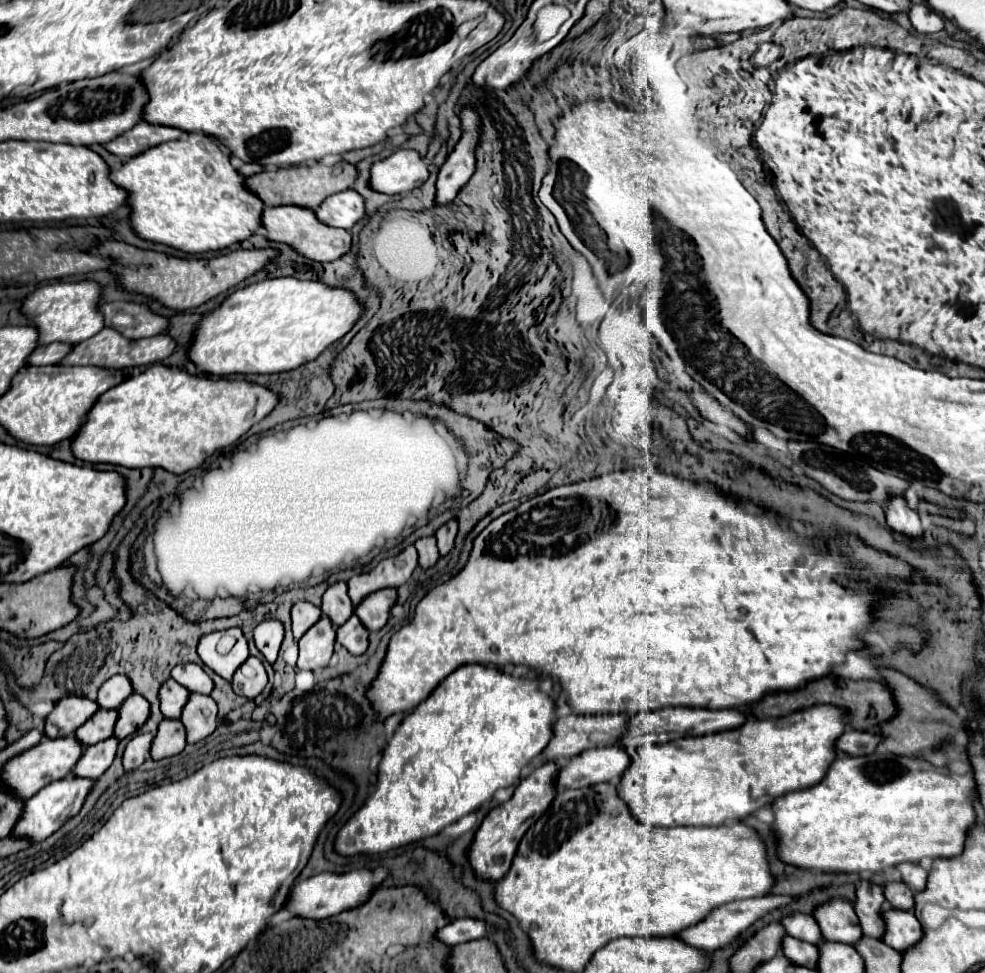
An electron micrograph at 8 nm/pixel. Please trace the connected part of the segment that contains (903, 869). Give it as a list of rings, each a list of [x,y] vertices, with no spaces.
[[[898,864],[896,870],[902,874],[902,880],[914,890],[914,892],[920,892],[924,886],[926,886],[926,878],[928,878],[928,872],[918,866],[918,864]]]

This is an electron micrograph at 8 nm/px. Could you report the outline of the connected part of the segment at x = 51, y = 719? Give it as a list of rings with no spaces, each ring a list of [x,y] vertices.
[[[76,696],[62,698],[54,704],[52,712],[46,716],[44,736],[46,738],[68,736],[78,726],[82,726],[96,710],[98,710],[98,704],[94,700],[84,700]]]

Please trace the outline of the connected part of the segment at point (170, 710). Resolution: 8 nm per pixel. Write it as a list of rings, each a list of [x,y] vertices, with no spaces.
[[[166,680],[166,684],[162,684],[158,698],[160,698],[160,712],[164,714],[164,718],[178,718],[186,700],[188,700],[190,692],[180,686],[176,680]]]

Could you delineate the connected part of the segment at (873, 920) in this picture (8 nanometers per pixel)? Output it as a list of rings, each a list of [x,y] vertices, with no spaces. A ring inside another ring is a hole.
[[[860,880],[856,888],[854,910],[860,918],[862,932],[872,938],[882,938],[884,934],[884,920],[882,920],[882,906],[884,906],[884,892],[882,886],[870,880]]]

